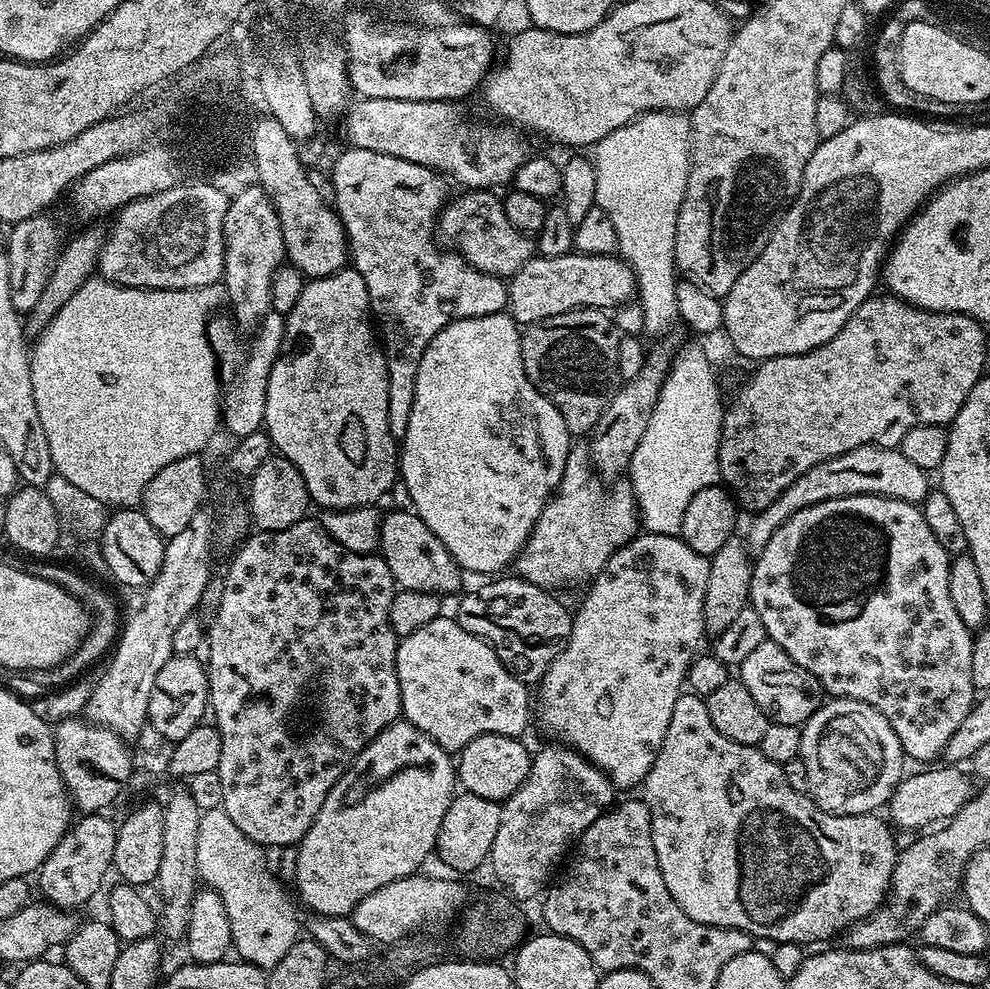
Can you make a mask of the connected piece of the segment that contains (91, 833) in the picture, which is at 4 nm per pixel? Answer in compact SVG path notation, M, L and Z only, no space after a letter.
M84 814L79 817L81 820L71 825L68 831L64 833L59 842L54 846L54 850L47 858L44 859L43 864L38 869L38 877L40 876L40 888L38 884L38 892L40 892L47 903L52 904L56 908L63 908L65 910L77 910L96 891L100 888L100 883L104 880L104 875L110 872L113 867L113 860L115 858L115 844L117 842L118 824L112 820L107 820L104 814Z

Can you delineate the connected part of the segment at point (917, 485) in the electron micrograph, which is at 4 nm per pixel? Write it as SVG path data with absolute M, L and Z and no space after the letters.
M867 444L861 448L850 450L841 456L830 458L818 466L802 474L766 510L755 513L748 524L746 543L753 553L760 553L770 542L770 538L798 510L816 504L819 500L833 500L843 496L889 496L895 500L905 500L919 505L927 498L930 491L928 485L929 473L924 472L914 462L907 460L896 448L875 448Z

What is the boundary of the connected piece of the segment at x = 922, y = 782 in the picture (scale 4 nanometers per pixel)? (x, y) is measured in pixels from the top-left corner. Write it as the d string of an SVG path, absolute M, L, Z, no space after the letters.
M936 766L925 767L928 768L925 772L916 772L913 776L905 775L898 787L892 791L892 799L886 805L886 816L896 828L898 826L925 829L939 819L949 821L954 814L958 814L958 810L962 810L962 806L966 806L972 800L974 780L967 771L956 766L932 767Z

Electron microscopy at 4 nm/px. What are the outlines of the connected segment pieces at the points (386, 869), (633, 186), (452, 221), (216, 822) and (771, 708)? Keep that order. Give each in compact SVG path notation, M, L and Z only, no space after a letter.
M405 720L393 721L390 727L383 728L331 788L318 818L297 845L296 886L310 912L347 917L374 890L417 873L437 847L439 831L457 786L458 774L451 755L432 738Z
M667 110L645 112L618 130L606 134L594 146L596 166L596 203L610 214L618 234L619 255L636 275L636 292L644 311L644 328L648 332L664 332L677 319L676 315L676 219L686 194L690 167L690 124L683 115Z
M464 190L461 193L457 200L452 198L445 203L438 217L438 236L442 244L444 239L443 247L451 250L461 260L465 260L471 268L491 276L511 278L518 270L522 270L522 266L526 266L528 260L533 259L534 248L529 237L514 230L514 226L510 226L510 218L506 218L503 199L499 195L496 197L495 191Z
M222 810L205 811L201 815L197 848L199 879L216 891L226 905L235 955L240 955L237 957L245 963L268 972L282 962L290 947L296 944L302 924L296 918L296 908L291 898L272 877L264 852L265 849L246 838L246 834L242 834L242 830L238 830Z
M766 639L762 646L756 647L746 662L738 665L738 679L741 684L750 690L750 698L758 704L758 710L766 714L769 721L782 726L802 726L815 714L816 709L822 703L822 689L814 678L782 646L778 646L772 640Z

